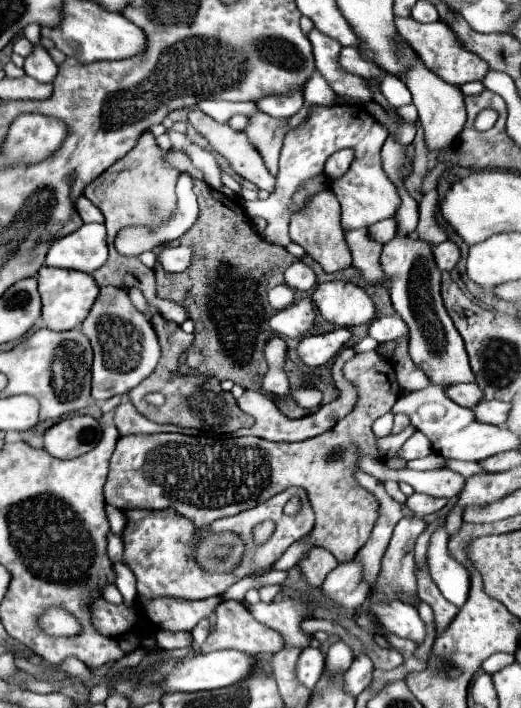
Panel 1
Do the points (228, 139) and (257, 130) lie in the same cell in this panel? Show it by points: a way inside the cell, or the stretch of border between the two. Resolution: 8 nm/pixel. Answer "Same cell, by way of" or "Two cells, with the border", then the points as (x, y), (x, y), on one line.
Two cells, with the border (244, 131), (251, 144), (263, 157), (267, 170), (276, 177)

